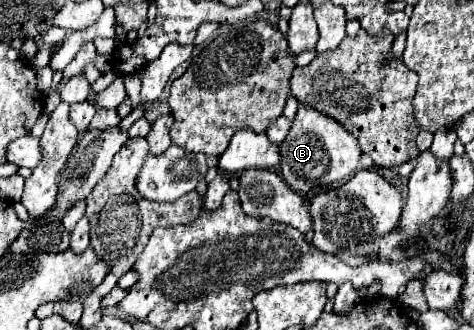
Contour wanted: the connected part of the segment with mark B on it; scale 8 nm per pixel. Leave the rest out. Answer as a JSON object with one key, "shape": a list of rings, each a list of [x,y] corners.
{"shape":[[[301,103],[293,119],[291,131],[281,143],[281,175],[293,191],[305,195],[317,187],[343,185],[355,175],[359,157],[361,147],[353,133],[345,131],[339,121],[333,121],[333,117]]]}

